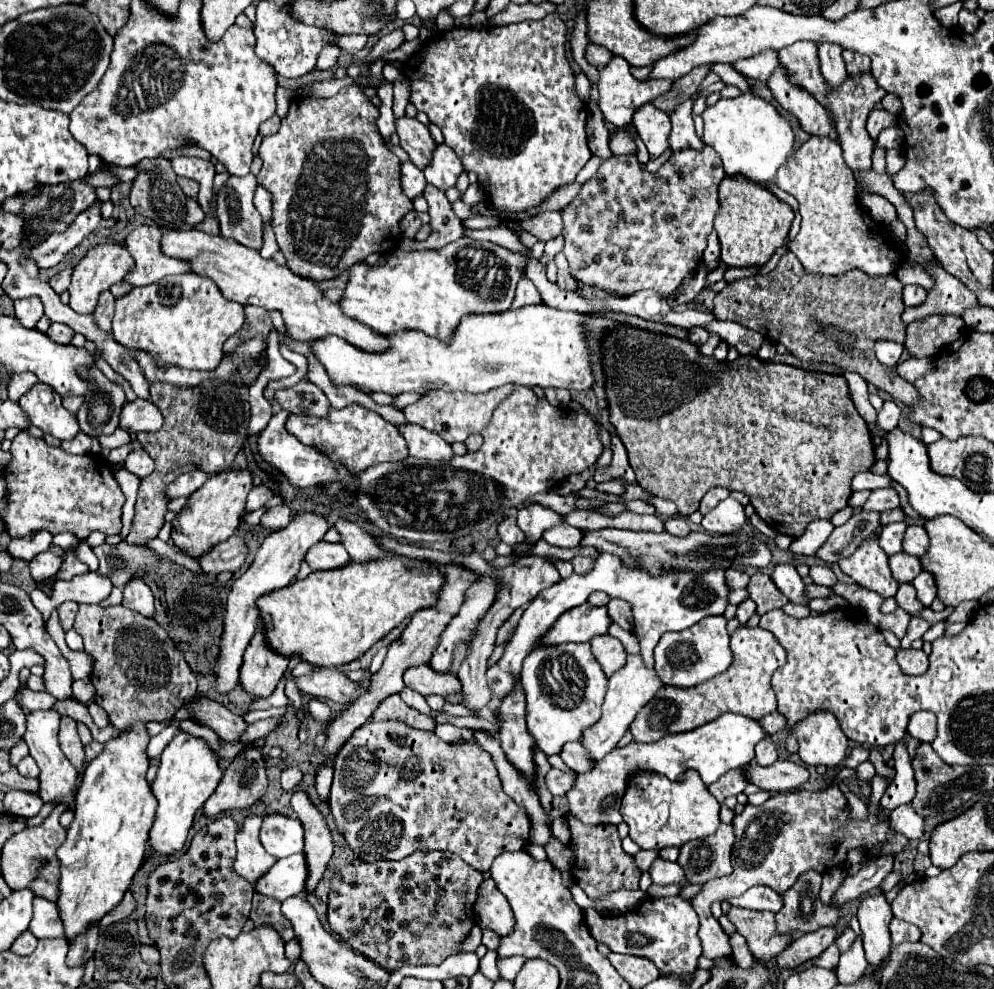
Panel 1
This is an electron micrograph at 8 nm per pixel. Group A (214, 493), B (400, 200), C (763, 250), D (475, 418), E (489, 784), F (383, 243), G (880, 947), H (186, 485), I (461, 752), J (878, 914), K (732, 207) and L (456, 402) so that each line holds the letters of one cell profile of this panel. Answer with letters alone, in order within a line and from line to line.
A
B F
C K
D L
E I
G J
H

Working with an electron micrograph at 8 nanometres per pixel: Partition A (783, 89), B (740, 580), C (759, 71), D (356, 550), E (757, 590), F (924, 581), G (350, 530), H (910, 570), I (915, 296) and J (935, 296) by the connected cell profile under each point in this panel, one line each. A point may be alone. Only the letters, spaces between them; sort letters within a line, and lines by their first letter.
A
B
C
D G
E
F
H
I
J

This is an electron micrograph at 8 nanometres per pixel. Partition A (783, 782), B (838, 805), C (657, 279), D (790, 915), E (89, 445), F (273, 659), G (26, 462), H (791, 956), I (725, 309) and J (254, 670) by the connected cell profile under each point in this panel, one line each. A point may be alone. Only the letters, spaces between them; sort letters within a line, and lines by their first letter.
A
B
C
D
E
F J
G
H
I

